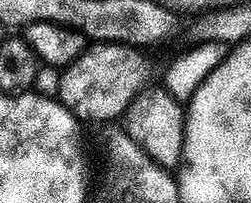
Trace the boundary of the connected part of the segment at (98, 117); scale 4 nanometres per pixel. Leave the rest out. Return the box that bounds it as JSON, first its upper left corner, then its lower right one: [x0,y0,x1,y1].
[57,43,151,123]

